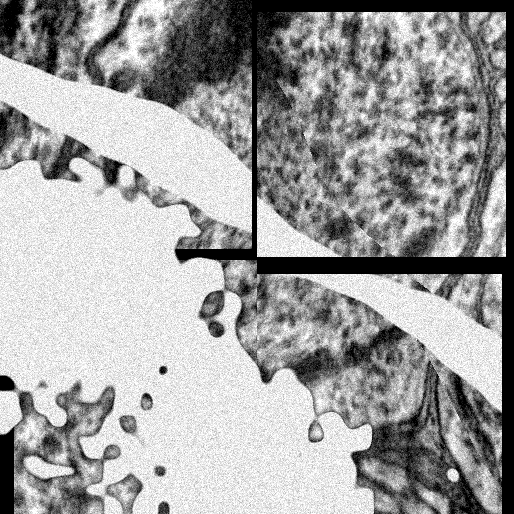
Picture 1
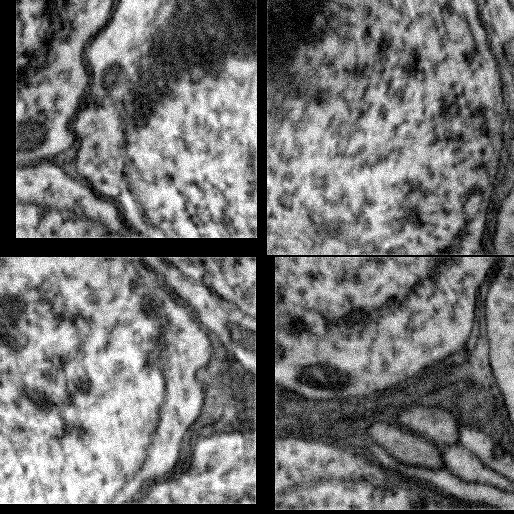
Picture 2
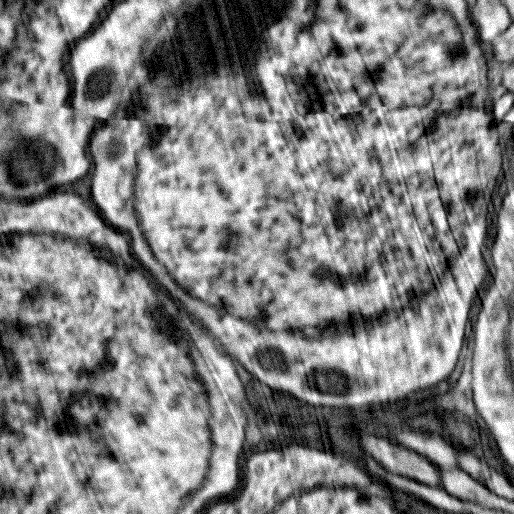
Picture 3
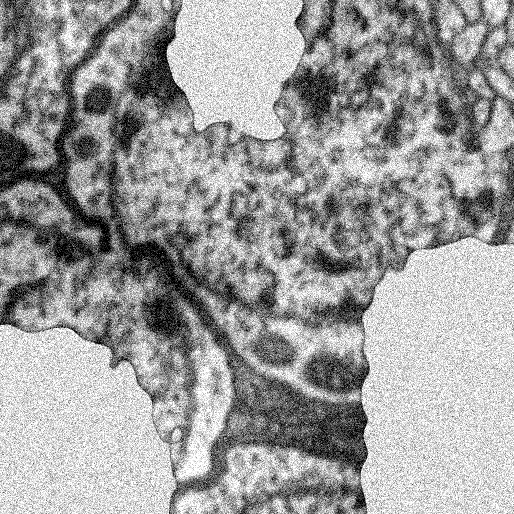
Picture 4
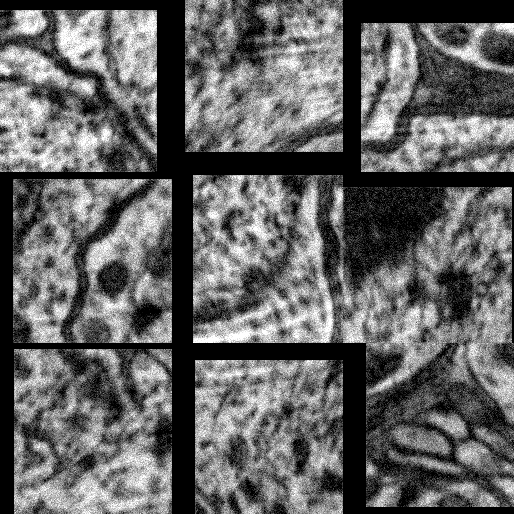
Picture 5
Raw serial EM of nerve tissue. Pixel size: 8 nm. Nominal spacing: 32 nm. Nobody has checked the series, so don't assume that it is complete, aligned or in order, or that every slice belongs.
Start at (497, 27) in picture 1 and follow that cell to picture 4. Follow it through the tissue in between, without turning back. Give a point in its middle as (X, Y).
(465, 47)

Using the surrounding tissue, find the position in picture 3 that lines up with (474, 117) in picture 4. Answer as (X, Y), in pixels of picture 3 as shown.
(493, 110)

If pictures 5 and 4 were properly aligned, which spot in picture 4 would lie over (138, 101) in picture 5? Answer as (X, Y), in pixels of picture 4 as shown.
(182, 247)

